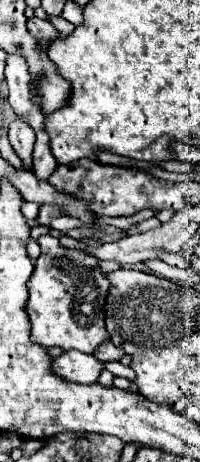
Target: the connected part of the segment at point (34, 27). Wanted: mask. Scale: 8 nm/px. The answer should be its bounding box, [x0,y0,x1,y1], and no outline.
[28,16,58,42]

